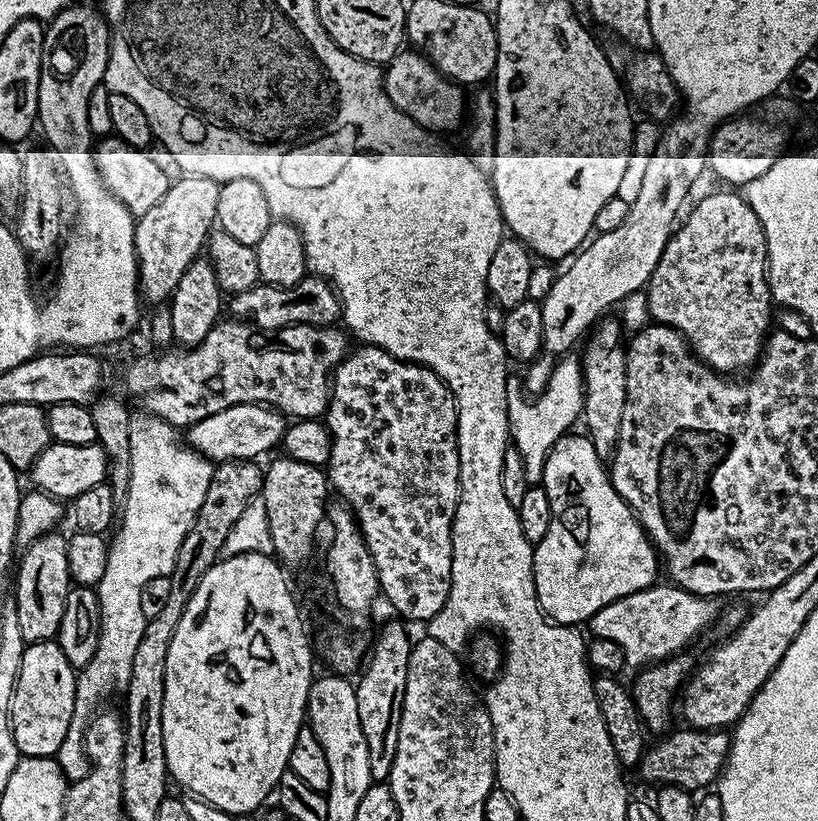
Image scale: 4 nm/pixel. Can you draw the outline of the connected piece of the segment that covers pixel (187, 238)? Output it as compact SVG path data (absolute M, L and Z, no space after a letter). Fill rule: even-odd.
M185 174L172 182L162 199L136 220L134 250L140 270L139 289L145 301L167 301L178 286L178 278L186 274L186 266L205 251L208 234L216 224L219 193L217 181Z

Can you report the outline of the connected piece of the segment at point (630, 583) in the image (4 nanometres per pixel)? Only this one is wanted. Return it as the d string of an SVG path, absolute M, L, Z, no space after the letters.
M565 434L550 449L544 463L542 486L550 498L550 530L532 550L534 590L540 608L549 620L557 624L583 625L595 612L602 610L619 596L634 594L657 583L658 553L644 531L639 516L632 511L612 485L605 461L594 450L587 435Z

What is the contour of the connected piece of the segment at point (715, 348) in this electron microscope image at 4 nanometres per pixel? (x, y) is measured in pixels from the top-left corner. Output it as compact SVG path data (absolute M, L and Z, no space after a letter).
M724 190L728 192L712 192L709 196L704 196L696 204L696 209L683 217L682 223L673 231L672 237L668 239L666 250L662 250L662 258L658 258L658 266L654 270L646 285L646 295L648 298L648 311L651 319L658 324L665 324L674 330L683 334L684 339L688 342L688 347L696 353L698 359L703 360L708 367L721 374L732 374L735 368L751 369L759 361L765 347L766 337L769 335L770 327L768 323L772 320L772 308L774 301L772 291L768 288L768 240L762 230L762 222L758 222L758 214L747 202L744 201L743 195L736 190Z

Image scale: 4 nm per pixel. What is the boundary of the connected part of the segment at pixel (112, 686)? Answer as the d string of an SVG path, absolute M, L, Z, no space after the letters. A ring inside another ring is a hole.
M151 414L133 415L130 422L130 486L122 501L116 537L111 537L108 545L106 574L102 574L94 588L100 603L98 650L94 650L94 658L90 658L86 667L79 669L70 730L55 755L70 782L86 778L90 767L84 749L86 726L101 711L100 703L116 691L117 695L130 682L130 666L146 623L141 609L142 588L146 582L172 575L178 546L182 546L182 538L186 538L198 506L206 498L206 486L210 486L213 465L181 441L180 445L176 435L173 425Z

